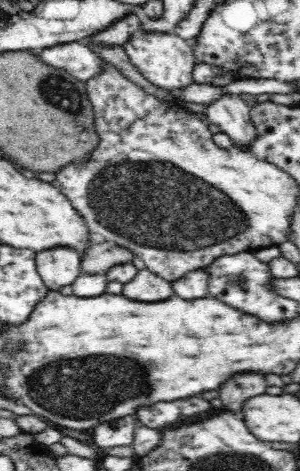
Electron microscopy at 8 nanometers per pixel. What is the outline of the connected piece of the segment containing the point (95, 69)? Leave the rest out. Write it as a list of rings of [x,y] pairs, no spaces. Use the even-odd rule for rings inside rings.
[[[81,42],[59,44],[37,51],[37,55],[47,62],[47,65],[61,68],[83,83],[104,72],[105,63],[102,58]]]

